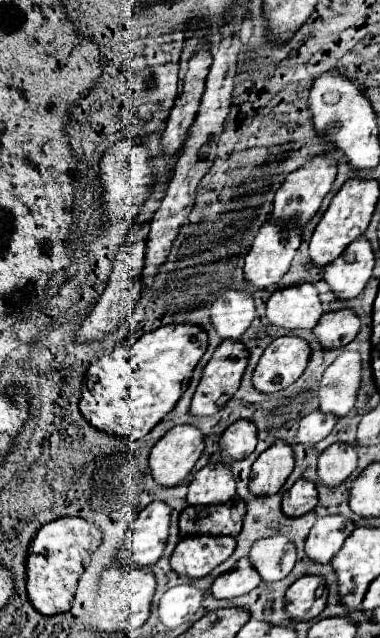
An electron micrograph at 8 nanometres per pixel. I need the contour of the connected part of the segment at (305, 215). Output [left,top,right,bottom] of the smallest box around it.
[270,158,336,224]

